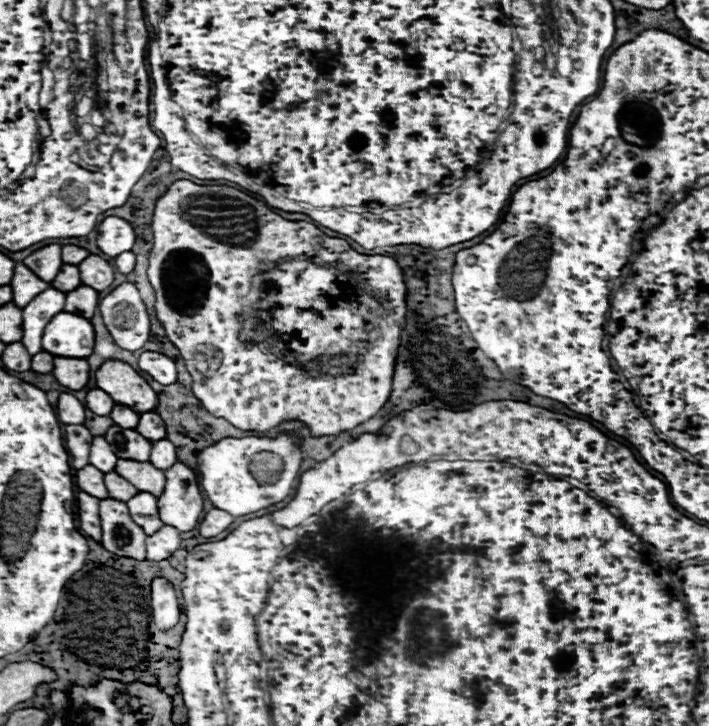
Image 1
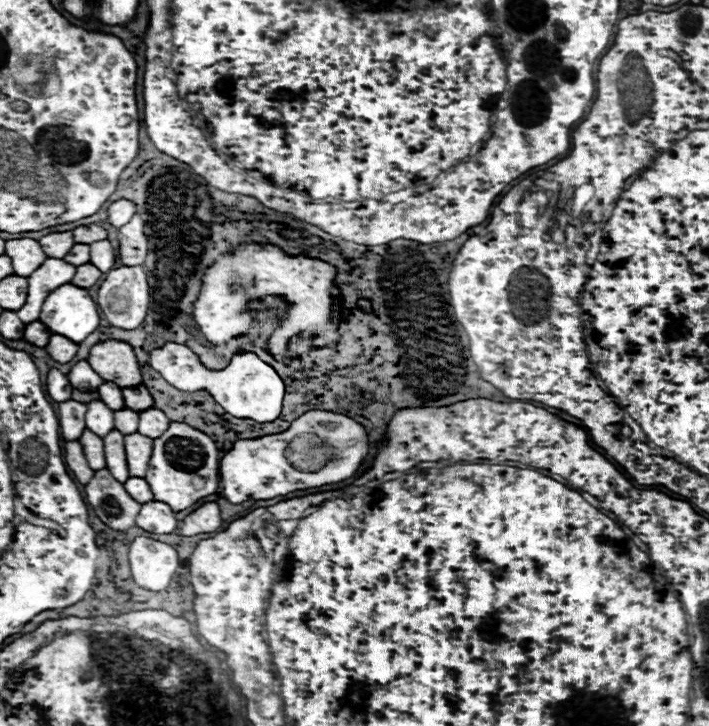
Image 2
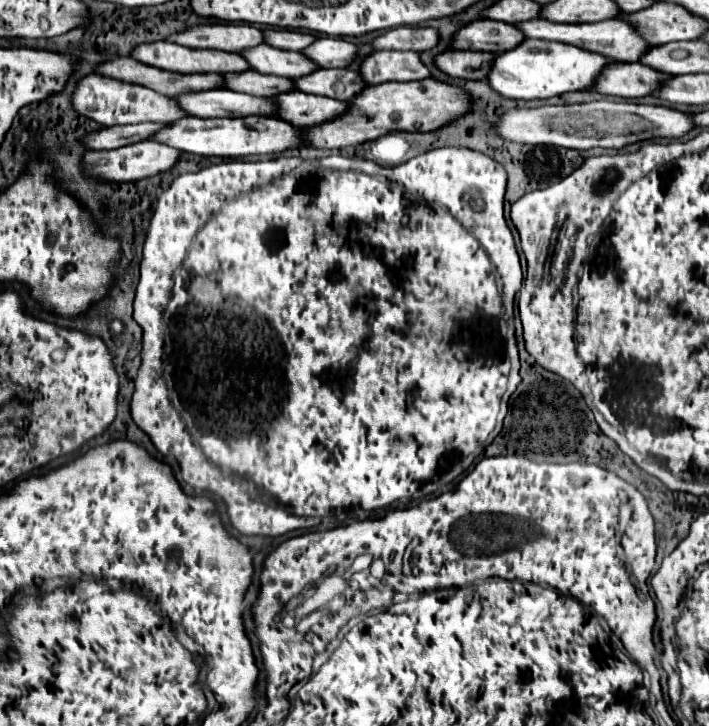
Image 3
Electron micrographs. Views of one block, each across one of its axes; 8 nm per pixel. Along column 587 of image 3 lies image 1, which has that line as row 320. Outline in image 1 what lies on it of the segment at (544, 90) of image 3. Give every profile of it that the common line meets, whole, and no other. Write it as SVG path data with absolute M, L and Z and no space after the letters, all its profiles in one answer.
M58 312L44 328L42 348L54 356L86 358L94 348L94 328L84 316Z

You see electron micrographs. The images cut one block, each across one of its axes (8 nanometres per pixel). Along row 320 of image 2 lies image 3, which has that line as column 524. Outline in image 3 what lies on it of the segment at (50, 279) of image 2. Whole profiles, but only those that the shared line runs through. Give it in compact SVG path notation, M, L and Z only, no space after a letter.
M538 18L538 20L520 22L516 26L526 34L526 38L544 38L544 40L572 44L572 46L578 46L578 48L584 48L590 52L610 56L618 62L638 62L640 54L644 54L644 50L650 48L648 42L644 42L644 38L640 38L640 34L636 34L636 28L628 22L624 22L622 18L590 22L590 24L556 24L556 22L548 22L544 18Z

